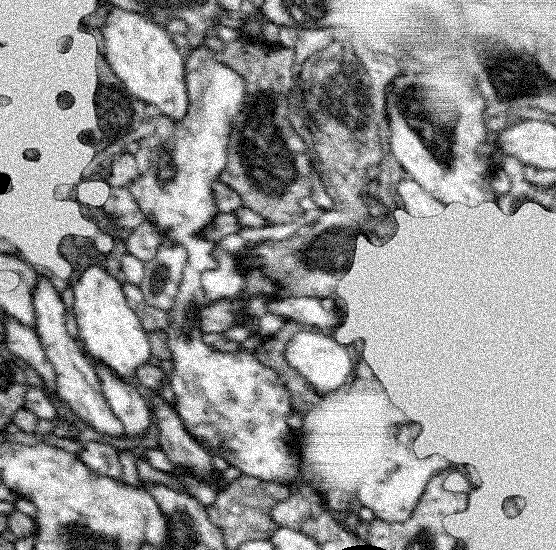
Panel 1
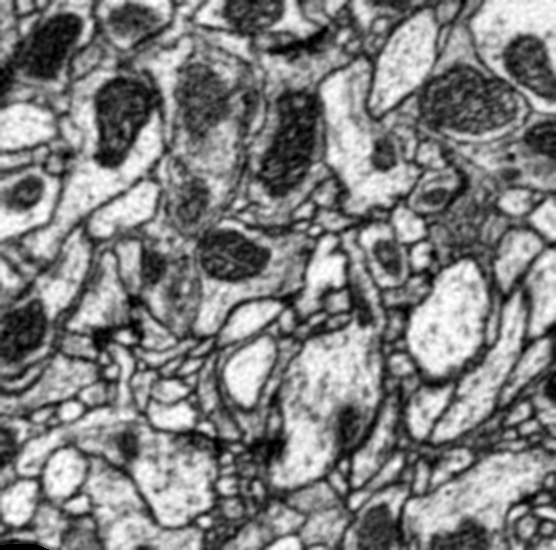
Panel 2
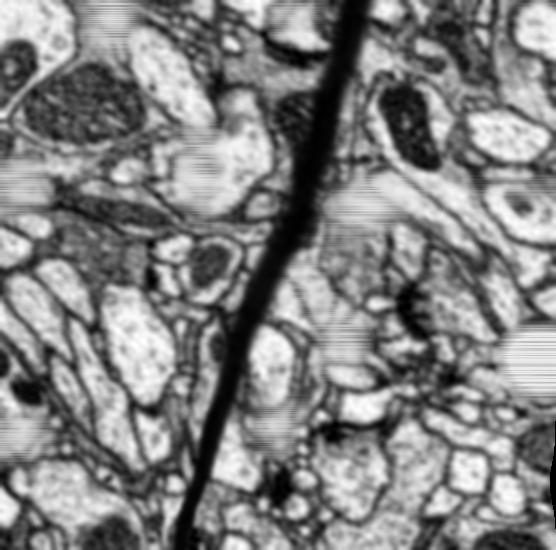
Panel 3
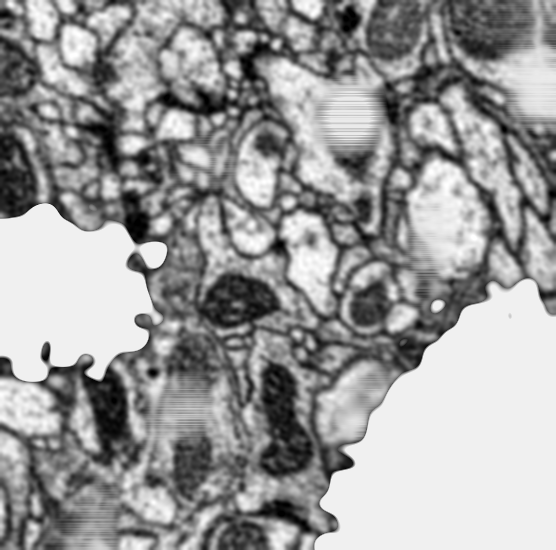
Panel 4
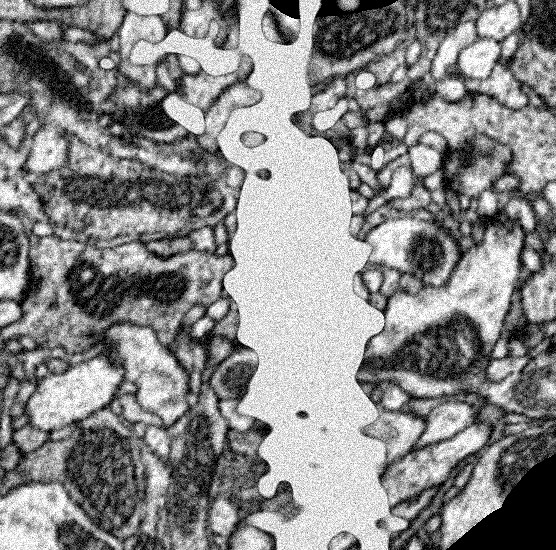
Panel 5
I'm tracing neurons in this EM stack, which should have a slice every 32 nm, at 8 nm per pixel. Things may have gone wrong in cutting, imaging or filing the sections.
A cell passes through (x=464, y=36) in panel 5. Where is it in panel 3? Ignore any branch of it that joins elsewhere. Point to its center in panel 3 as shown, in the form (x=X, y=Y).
(x=500, y=450)

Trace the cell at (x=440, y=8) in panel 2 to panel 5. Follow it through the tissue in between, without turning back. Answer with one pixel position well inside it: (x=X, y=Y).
(x=29, y=437)

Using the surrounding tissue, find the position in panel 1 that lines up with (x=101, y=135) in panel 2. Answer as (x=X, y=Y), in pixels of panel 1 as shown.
(x=454, y=147)

